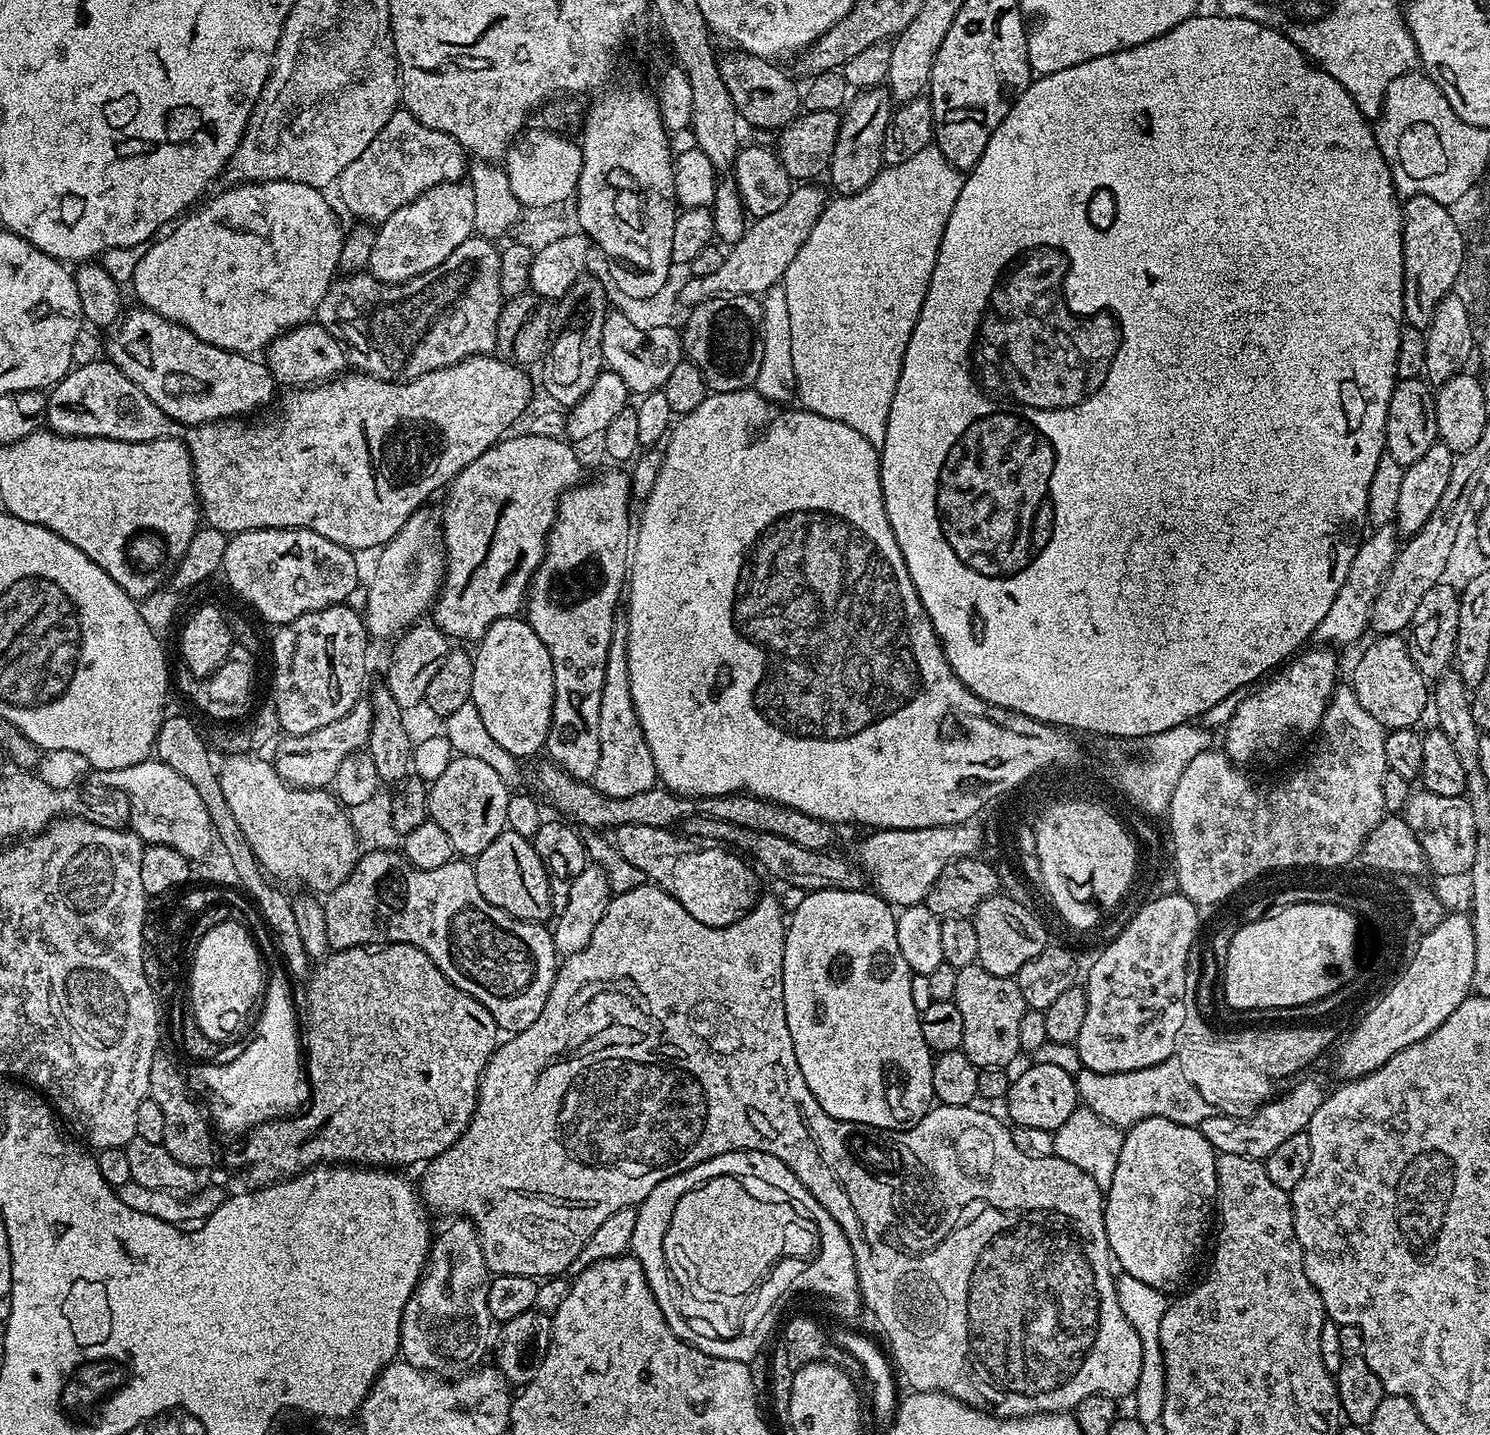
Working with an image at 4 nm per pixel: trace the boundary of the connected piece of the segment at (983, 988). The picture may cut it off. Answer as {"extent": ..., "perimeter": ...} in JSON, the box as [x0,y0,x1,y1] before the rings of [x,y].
{"extent":[955,962,1026,1069],"perimeter":[[[979,962],[961,968],[958,971],[958,990],[955,998],[958,1010],[962,1014],[962,1051],[978,1069],[1007,1069],[1008,1063],[1021,1051],[1018,1042],[1018,1029],[1026,1005],[1022,990],[1018,990],[1011,976],[990,974]]]}

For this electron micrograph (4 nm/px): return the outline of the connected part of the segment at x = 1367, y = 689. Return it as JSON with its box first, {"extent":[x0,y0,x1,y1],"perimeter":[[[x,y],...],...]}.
{"extent":[1350,635,1430,730],"perimeter":[[[1377,635],[1376,641],[1365,650],[1352,672],[1350,687],[1362,702],[1362,707],[1378,718],[1386,730],[1412,730],[1417,726],[1424,707],[1430,704],[1430,684],[1418,670],[1403,635]]]}

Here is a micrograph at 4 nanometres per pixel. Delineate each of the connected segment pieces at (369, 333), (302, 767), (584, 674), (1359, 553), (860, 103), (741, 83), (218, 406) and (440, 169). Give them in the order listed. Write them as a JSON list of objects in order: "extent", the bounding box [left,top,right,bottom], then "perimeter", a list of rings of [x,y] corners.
[{"extent":[315,234,502,381],"perimeter":[[[473,234],[458,246],[458,250],[454,250],[454,254],[450,254],[450,258],[446,258],[446,262],[405,284],[384,284],[367,271],[337,278],[316,307],[315,323],[321,324],[344,345],[347,359],[351,363],[353,360],[361,373],[375,376],[377,380],[395,381],[405,374],[430,374],[430,370],[454,366],[471,356],[495,353],[496,324],[500,320],[502,297],[498,286],[500,254],[497,245],[492,244],[495,243],[491,239]]]},{"extent":[276,698,372,789],"perimeter":[[[361,698],[342,718],[330,722],[330,726],[310,730],[310,734],[301,736],[285,735],[284,741],[276,748],[276,773],[292,788],[327,789],[338,774],[342,758],[367,749],[371,721],[372,705],[367,699]]]},{"extent":[526,466,634,781],"perimeter":[[[608,466],[605,472],[597,474],[593,480],[585,479],[568,489],[560,498],[560,505],[556,508],[556,521],[548,532],[548,546],[544,554],[544,560],[536,568],[536,573],[528,583],[528,595],[526,597],[526,619],[529,626],[542,638],[542,642],[550,650],[550,662],[554,666],[554,706],[550,718],[550,730],[548,731],[548,743],[546,745],[547,759],[570,774],[576,780],[591,781],[594,770],[598,770],[598,713],[602,711],[602,682],[606,682],[606,664],[608,662],[608,651],[612,642],[612,632],[618,623],[616,607],[621,607],[622,597],[626,592],[626,581],[630,576],[630,533],[633,531],[633,521],[628,521],[628,507],[634,504],[632,495],[632,481],[627,471],[619,472],[619,467]]]},{"extent":[1314,523,1398,645],"perimeter":[[[1391,523],[1388,524],[1382,525],[1377,532],[1370,533],[1368,537],[1365,535],[1359,541],[1354,562],[1350,562],[1350,574],[1346,574],[1346,582],[1342,582],[1342,590],[1338,590],[1334,602],[1330,602],[1326,618],[1318,622],[1314,633],[1317,645],[1352,644],[1364,631],[1369,631],[1374,598],[1378,598],[1378,590],[1388,579],[1388,572],[1392,569],[1392,563],[1396,561],[1398,551],[1397,529]]]},{"extent":[827,87,894,196],"perimeter":[[[887,87],[869,88],[851,97],[850,103],[843,109],[838,142],[834,146],[832,162],[828,165],[827,175],[832,176],[832,184],[836,187],[835,195],[853,196],[870,182],[885,167],[884,139],[888,133],[888,126],[892,123],[894,101],[888,95]]]},{"extent":[719,50,802,130],"perimeter":[[[739,50],[733,51],[734,54],[724,55],[719,59],[719,74],[722,82],[726,85],[726,90],[730,93],[731,101],[734,102],[736,113],[739,119],[756,128],[762,130],[780,130],[793,123],[799,115],[802,106],[802,92],[797,86],[778,68],[777,63],[763,59],[758,55],[750,55],[748,52]]]},{"extent":[106,306,278,425],"perimeter":[[[143,306],[135,307],[129,312],[127,309],[119,323],[111,329],[112,337],[106,340],[106,356],[143,394],[149,396],[153,404],[167,414],[169,420],[189,425],[213,424],[215,420],[244,418],[259,413],[256,412],[259,408],[271,402],[272,395],[278,391],[278,385],[263,359],[210,346],[199,340],[189,328]]]},{"extent":[338,110,466,222],"perimeter":[[[397,110],[390,122],[378,130],[378,138],[342,170],[338,189],[345,210],[356,216],[352,218],[360,222],[379,222],[390,218],[394,210],[402,210],[402,206],[414,202],[426,190],[439,184],[463,181],[465,176],[466,153],[459,142],[450,138],[450,134],[422,126],[407,110]]]}]

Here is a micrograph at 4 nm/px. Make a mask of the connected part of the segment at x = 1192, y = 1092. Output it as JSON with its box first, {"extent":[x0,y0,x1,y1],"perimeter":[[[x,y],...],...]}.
{"extent":[1076,1052,1215,1128],"perimeter":[[[1184,1052],[1145,1070],[1122,1071],[1121,1074],[1100,1074],[1083,1067],[1076,1075],[1076,1093],[1083,1107],[1119,1128],[1129,1128],[1146,1117],[1166,1117],[1179,1125],[1199,1127],[1215,1109],[1206,1102],[1184,1070]]]}

